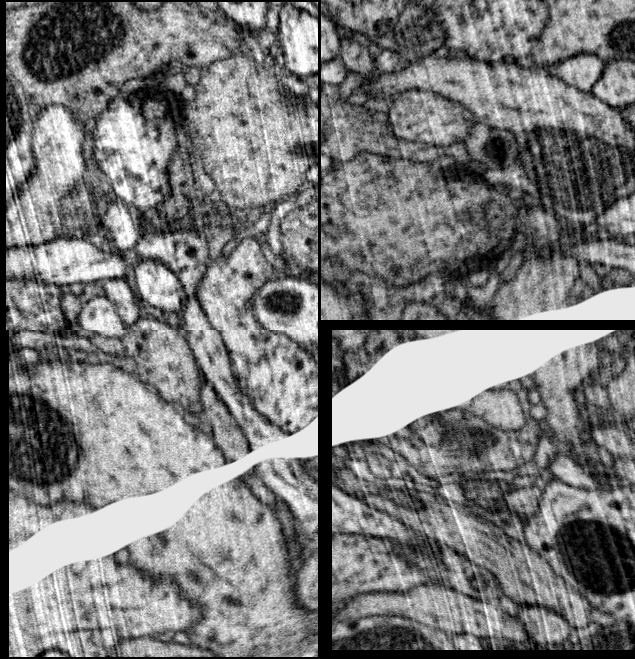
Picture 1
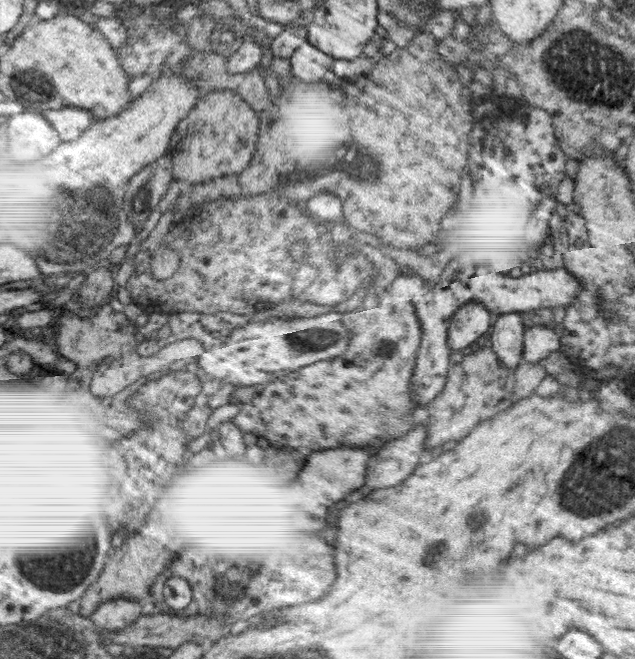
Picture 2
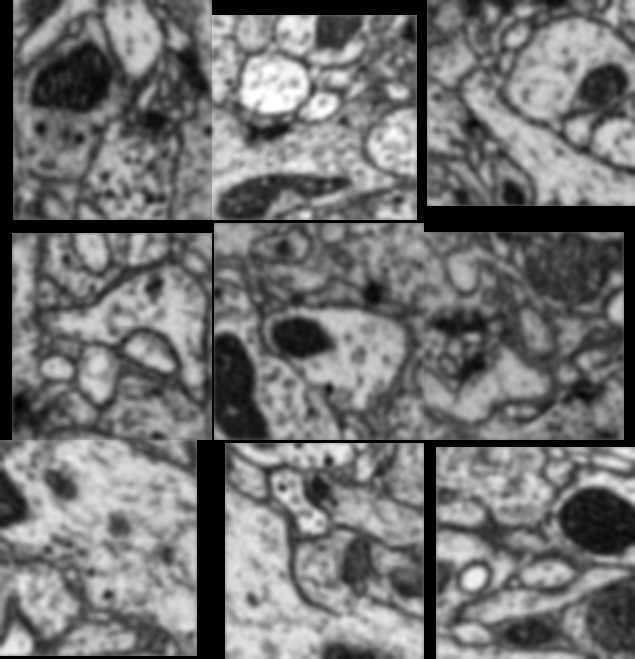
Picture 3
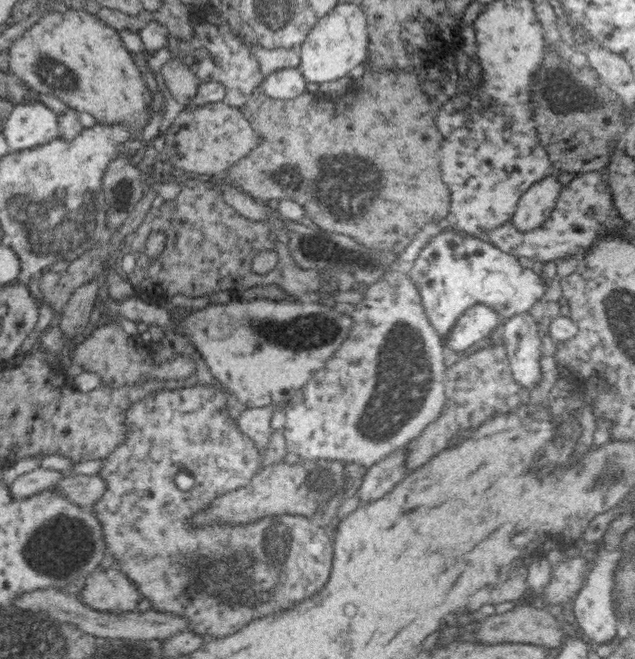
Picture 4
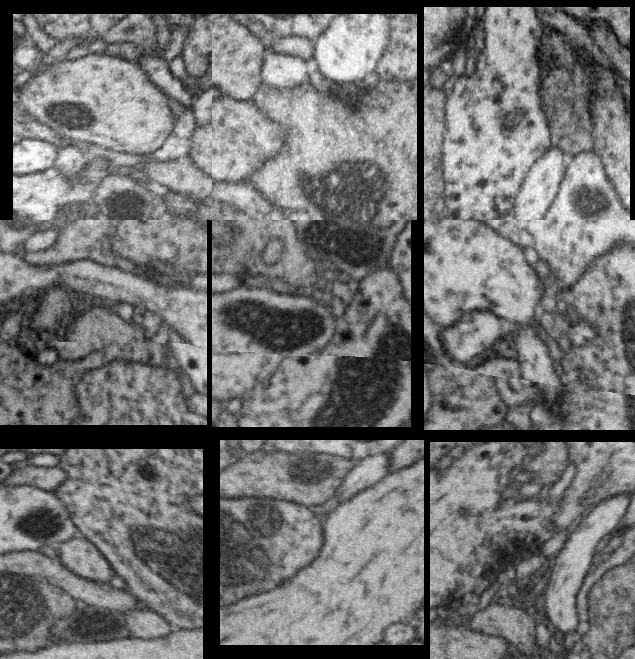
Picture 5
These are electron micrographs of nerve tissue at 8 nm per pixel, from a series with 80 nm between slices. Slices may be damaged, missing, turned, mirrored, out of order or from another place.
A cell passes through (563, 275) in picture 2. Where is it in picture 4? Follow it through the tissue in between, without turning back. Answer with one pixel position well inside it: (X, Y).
(457, 271)

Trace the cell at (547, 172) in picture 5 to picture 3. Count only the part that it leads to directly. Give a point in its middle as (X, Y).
(92, 245)

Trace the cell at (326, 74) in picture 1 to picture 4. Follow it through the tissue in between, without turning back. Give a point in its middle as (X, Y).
(281, 85)

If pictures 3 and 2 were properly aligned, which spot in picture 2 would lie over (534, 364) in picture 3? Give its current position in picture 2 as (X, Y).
(82, 326)

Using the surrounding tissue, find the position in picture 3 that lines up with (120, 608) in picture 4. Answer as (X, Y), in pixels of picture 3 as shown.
(544, 581)

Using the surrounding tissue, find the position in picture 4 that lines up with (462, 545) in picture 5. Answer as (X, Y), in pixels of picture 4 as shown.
(476, 547)

